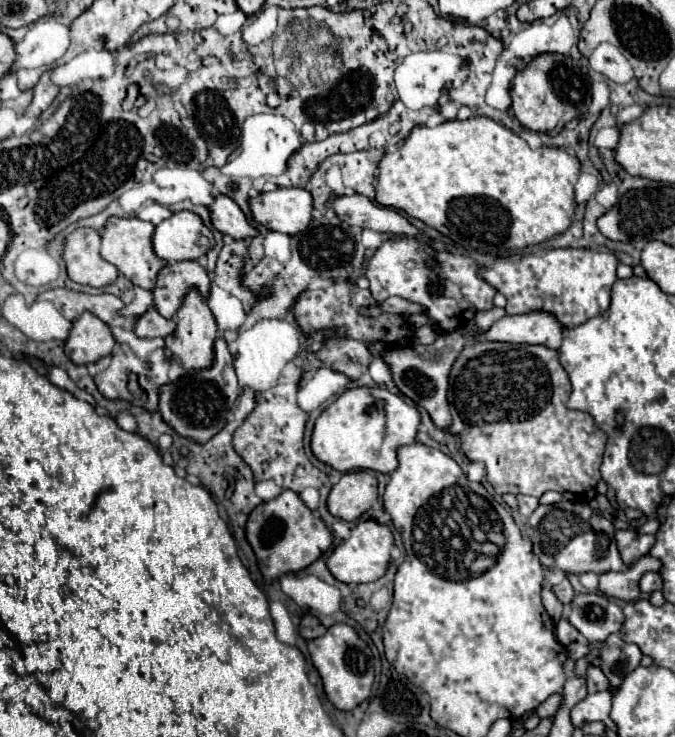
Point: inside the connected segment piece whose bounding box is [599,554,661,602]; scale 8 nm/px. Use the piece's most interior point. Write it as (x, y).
(623, 585)

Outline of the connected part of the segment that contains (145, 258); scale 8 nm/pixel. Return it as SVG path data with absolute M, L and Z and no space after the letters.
M111 216L105 224L105 230L101 234L101 256L103 260L117 266L117 270L131 280L135 286L141 286L145 290L151 290L157 280L157 272L167 264L165 260L157 258L151 248L151 236L155 226L151 222L139 220L139 218L117 218Z

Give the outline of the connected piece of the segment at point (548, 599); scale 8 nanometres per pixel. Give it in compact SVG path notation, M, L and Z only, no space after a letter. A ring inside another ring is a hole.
M545 582L543 584L543 606L545 606L545 610L549 612L549 616L557 622L559 618L561 618L561 614L563 614L563 604L555 598L555 594L551 592L551 584L549 582Z

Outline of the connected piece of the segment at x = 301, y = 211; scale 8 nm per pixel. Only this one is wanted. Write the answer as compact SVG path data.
M277 188L273 192L261 192L249 200L249 208L253 214L253 220L263 224L269 230L283 232L283 234L299 234L307 228L311 222L311 208L313 208L313 198L307 190L303 188Z

